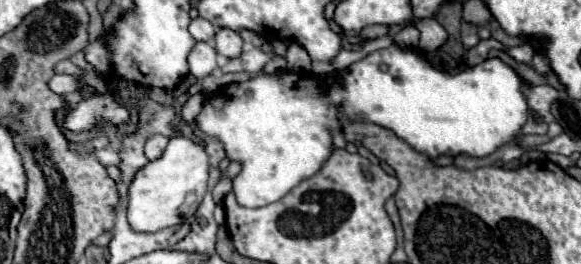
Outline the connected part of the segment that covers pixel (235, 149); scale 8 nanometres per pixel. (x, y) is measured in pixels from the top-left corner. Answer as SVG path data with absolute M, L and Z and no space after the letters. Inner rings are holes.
M391 46L371 52L363 60L351 64L349 76L341 78L341 82L333 84L329 90L323 90L323 84L317 76L295 72L281 72L271 76L261 74L243 84L231 84L205 100L205 106L195 122L205 134L217 136L225 144L229 160L239 160L243 164L241 172L233 178L233 192L237 196L237 202L245 208L259 208L277 202L301 180L313 176L323 166L333 146L331 132L341 128L337 118L339 110L345 110L345 114L355 120L365 120L391 128L407 144L411 144L419 152L429 154L431 158L437 158L441 154L487 156L503 142L519 134L521 126L527 120L527 102L521 94L521 78L499 58L485 60L475 68L467 68L461 74L453 76L445 70L435 68L423 54L415 50ZM379 64L387 64L387 70L381 72Z

